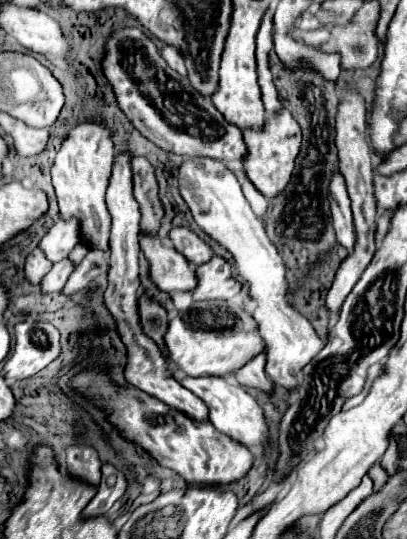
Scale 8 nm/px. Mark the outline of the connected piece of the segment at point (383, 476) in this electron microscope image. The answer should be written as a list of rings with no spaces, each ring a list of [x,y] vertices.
[[[376,462],[376,464],[368,470],[368,476],[374,480],[374,488],[378,488],[378,490],[388,482],[388,474],[386,474],[386,470],[382,470],[380,462]]]

